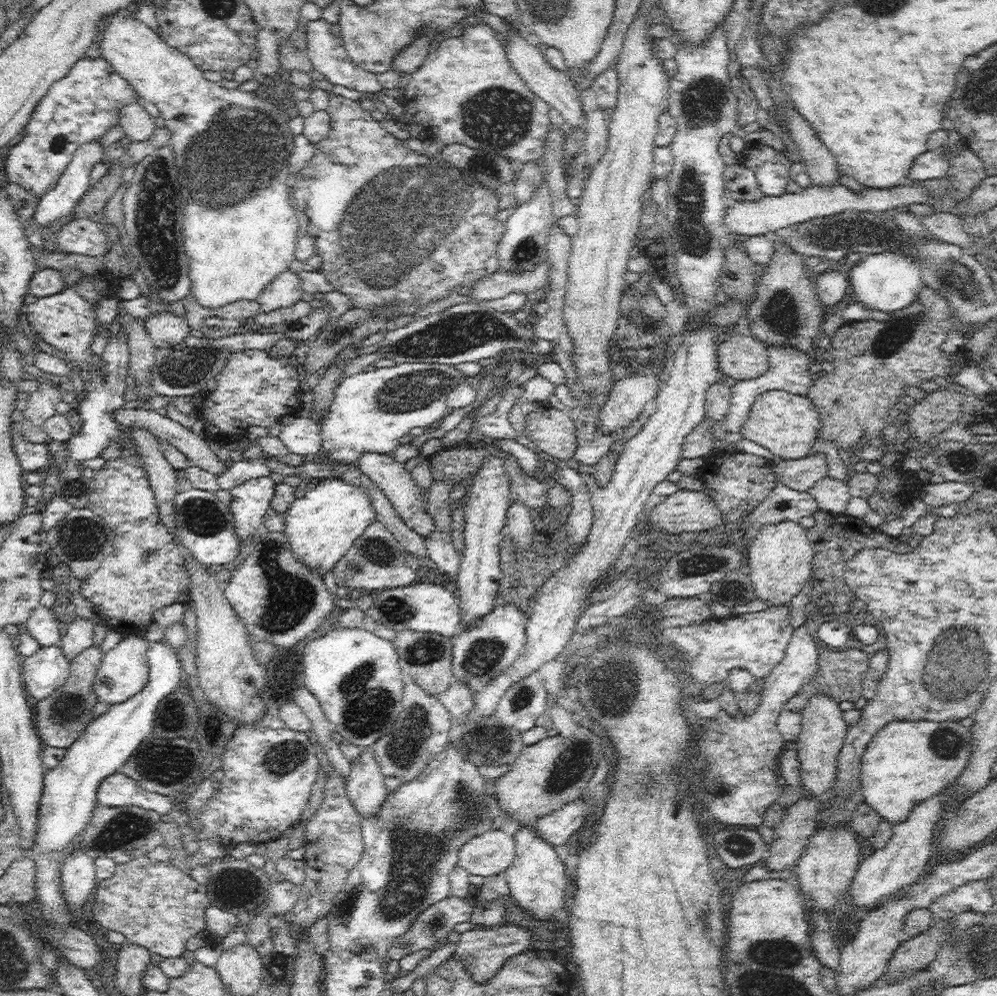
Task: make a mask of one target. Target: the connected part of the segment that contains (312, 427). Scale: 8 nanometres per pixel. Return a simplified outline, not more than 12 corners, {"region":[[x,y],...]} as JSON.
{"region":[[296,417],[278,437],[294,454],[322,450],[320,427]]}

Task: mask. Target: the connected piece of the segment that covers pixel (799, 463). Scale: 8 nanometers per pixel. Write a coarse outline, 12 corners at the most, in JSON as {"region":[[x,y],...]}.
{"region":[[818,447],[772,463],[776,480],[806,492],[828,474]]}

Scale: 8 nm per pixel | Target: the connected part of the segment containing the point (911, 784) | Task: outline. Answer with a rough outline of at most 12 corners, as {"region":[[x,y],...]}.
{"region":[[960,721],[889,722],[861,760],[860,796],[890,823],[968,766]]}

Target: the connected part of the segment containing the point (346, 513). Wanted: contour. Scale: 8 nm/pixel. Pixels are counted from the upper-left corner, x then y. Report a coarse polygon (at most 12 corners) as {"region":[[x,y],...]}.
{"region":[[324,478],[292,502],[283,532],[324,577],[372,522],[367,490]]}

